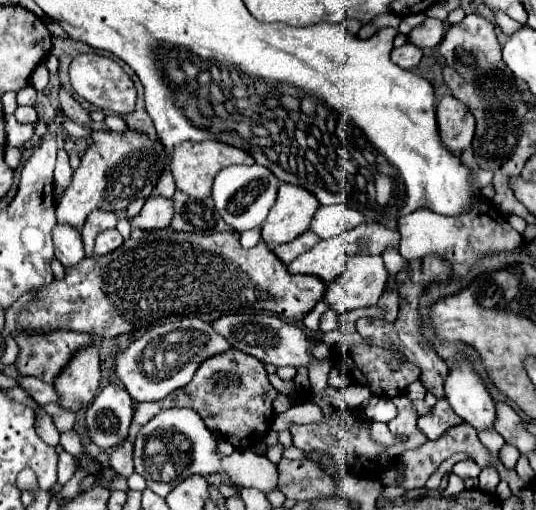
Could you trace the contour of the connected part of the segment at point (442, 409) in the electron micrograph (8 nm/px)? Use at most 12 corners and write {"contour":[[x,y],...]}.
{"contour":[[440,399],[434,413],[420,419],[418,427],[428,439],[438,439],[462,419],[446,399]]}

